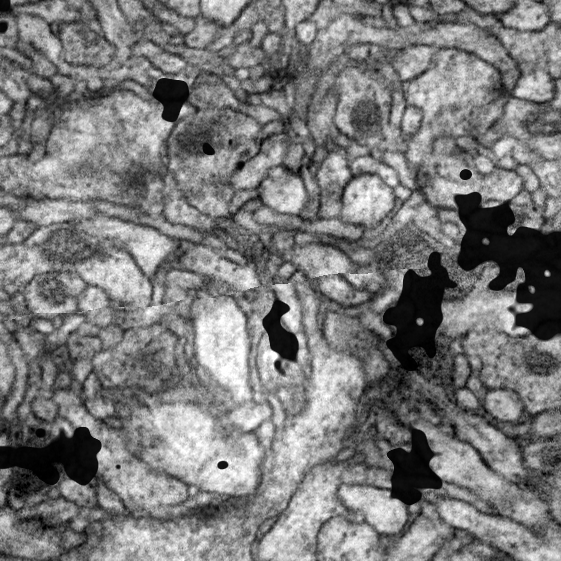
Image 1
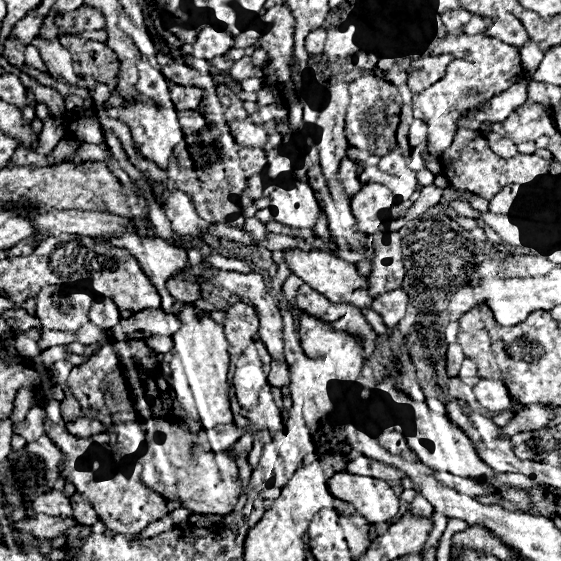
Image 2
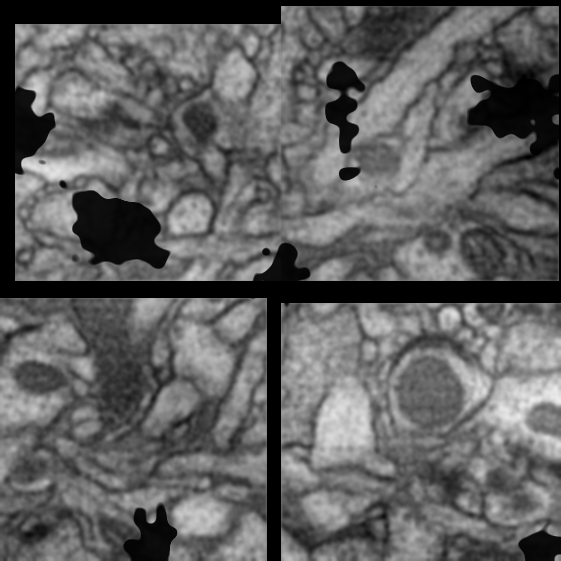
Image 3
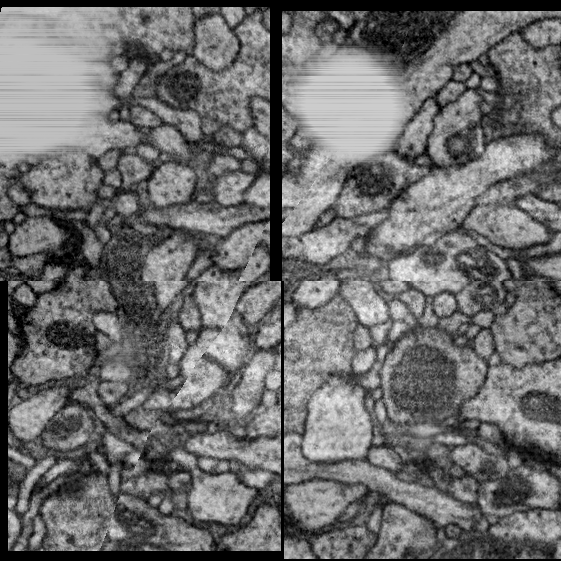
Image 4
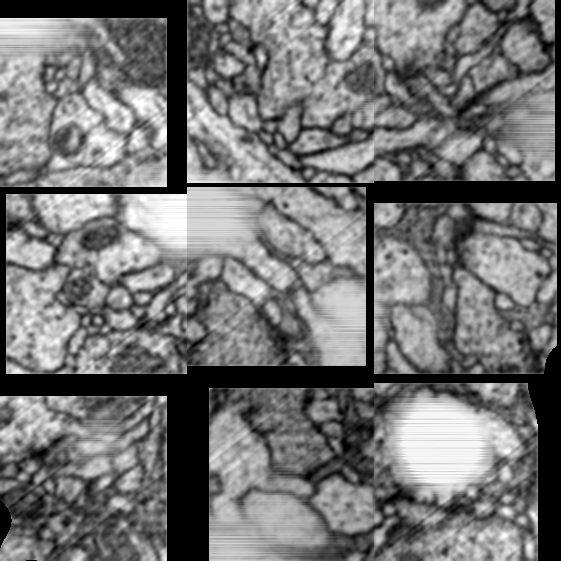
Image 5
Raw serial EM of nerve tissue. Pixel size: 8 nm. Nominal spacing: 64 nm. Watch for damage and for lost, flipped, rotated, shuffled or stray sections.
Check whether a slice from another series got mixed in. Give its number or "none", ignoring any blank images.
none

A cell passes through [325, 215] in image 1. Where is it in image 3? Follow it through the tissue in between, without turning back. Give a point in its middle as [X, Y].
[213, 162]

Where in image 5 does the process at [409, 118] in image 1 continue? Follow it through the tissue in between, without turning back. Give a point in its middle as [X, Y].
[392, 119]

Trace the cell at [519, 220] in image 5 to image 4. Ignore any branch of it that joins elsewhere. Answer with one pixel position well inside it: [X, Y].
[16, 192]

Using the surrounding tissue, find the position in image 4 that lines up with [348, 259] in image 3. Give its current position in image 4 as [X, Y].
[343, 277]

